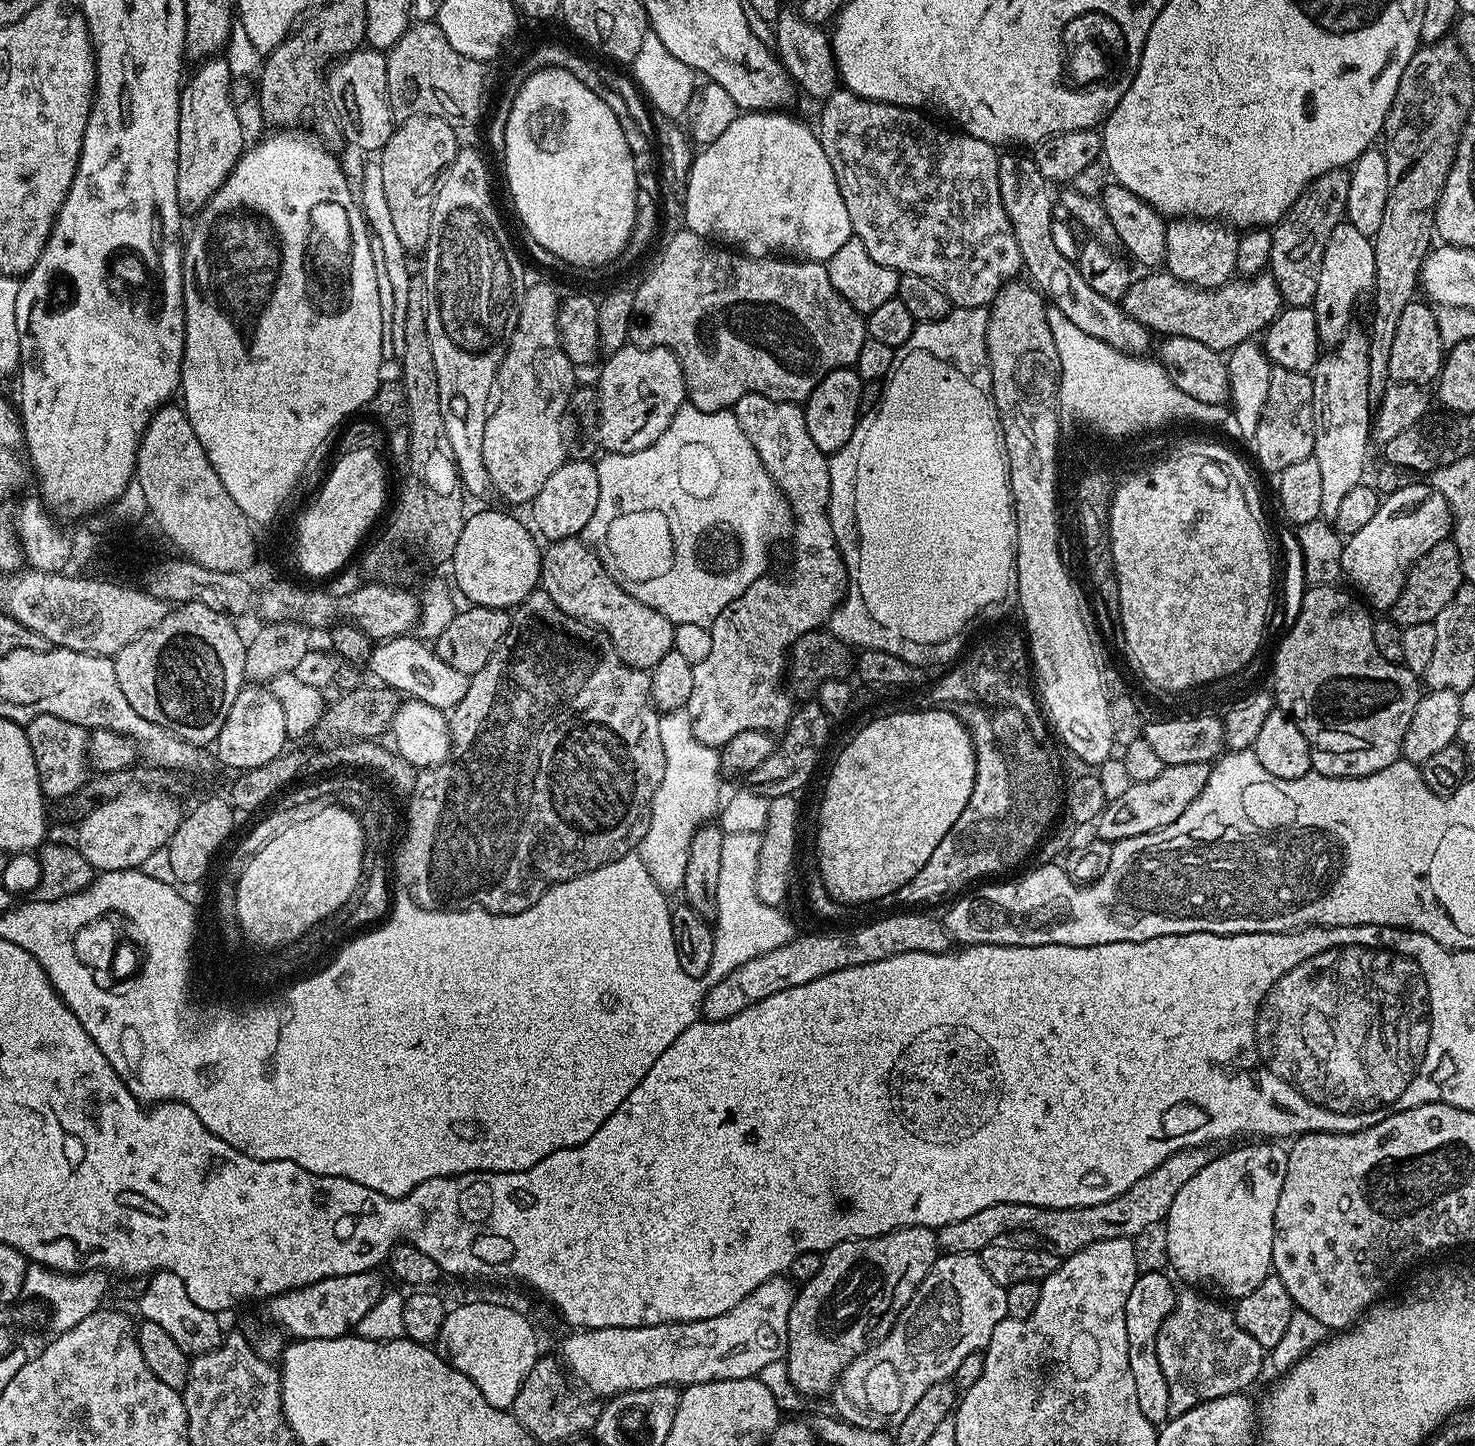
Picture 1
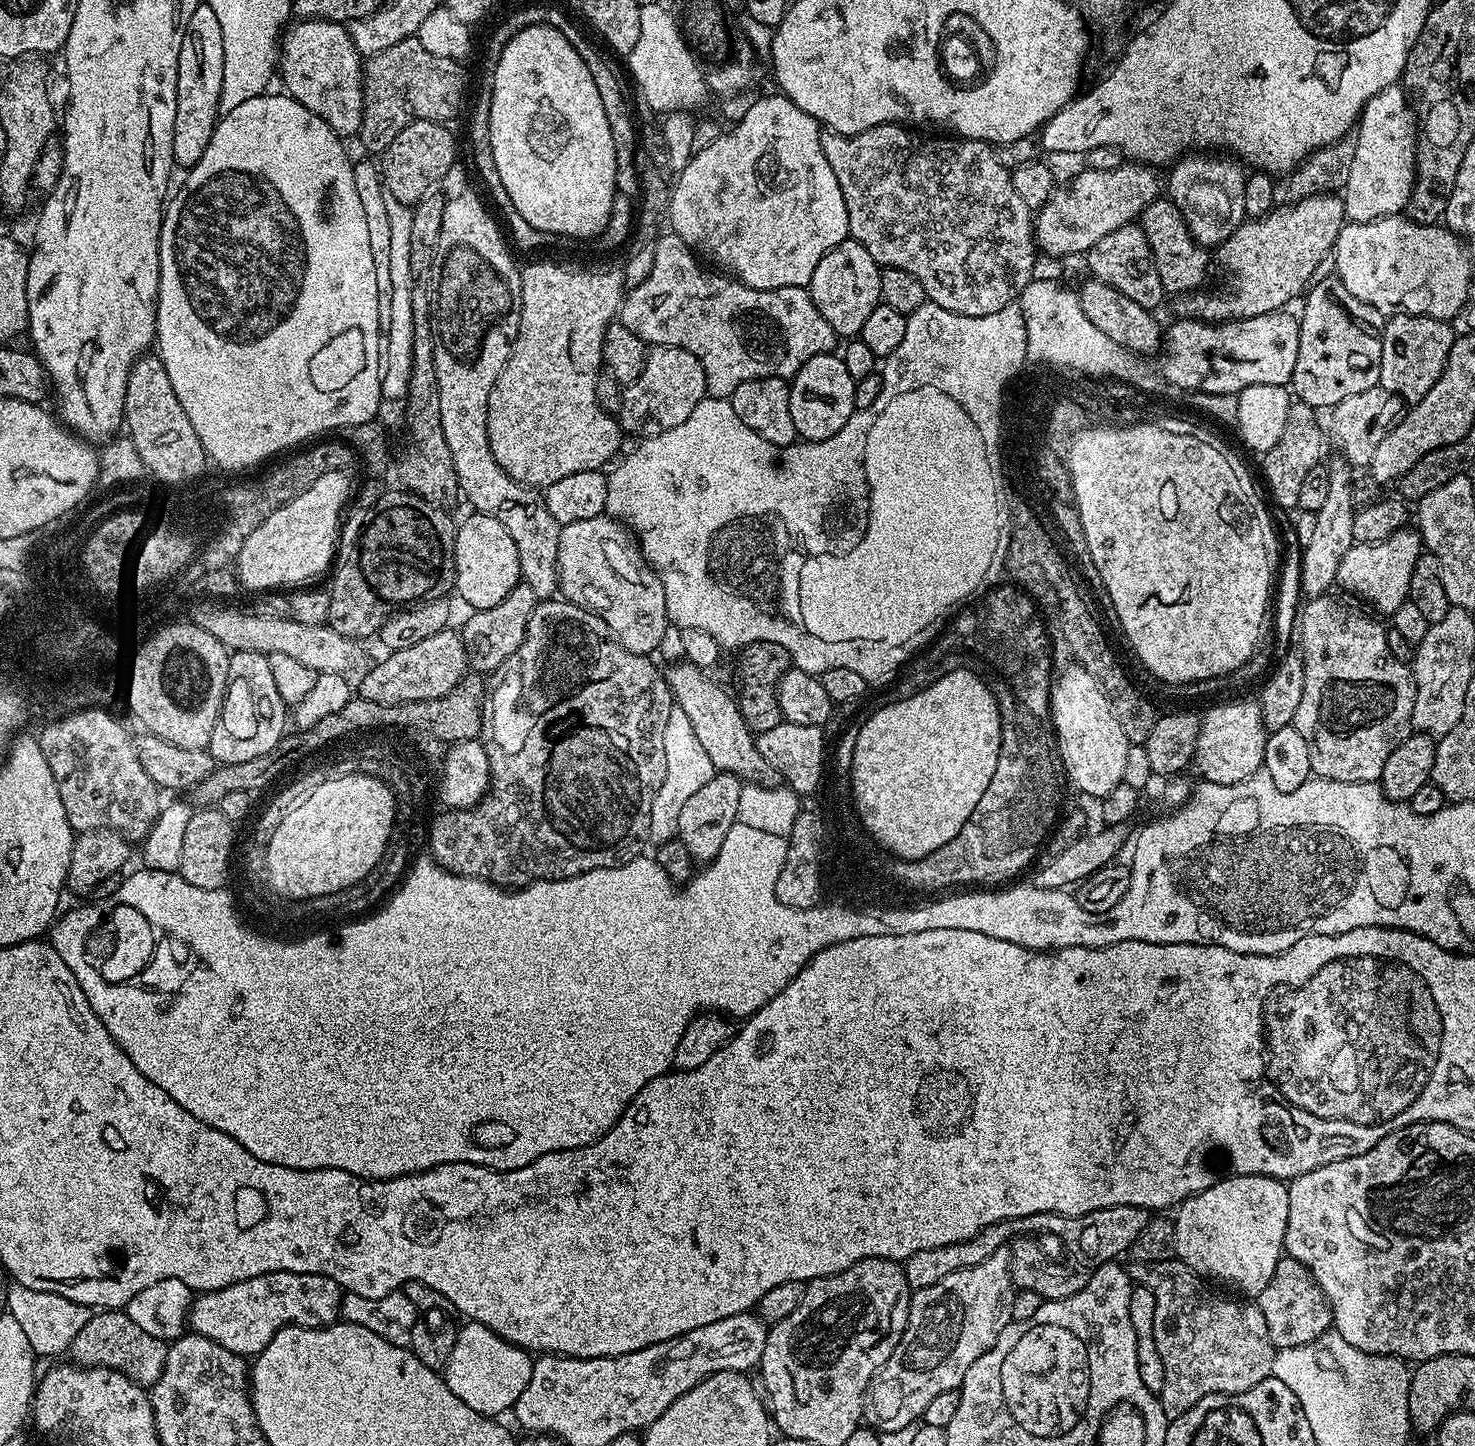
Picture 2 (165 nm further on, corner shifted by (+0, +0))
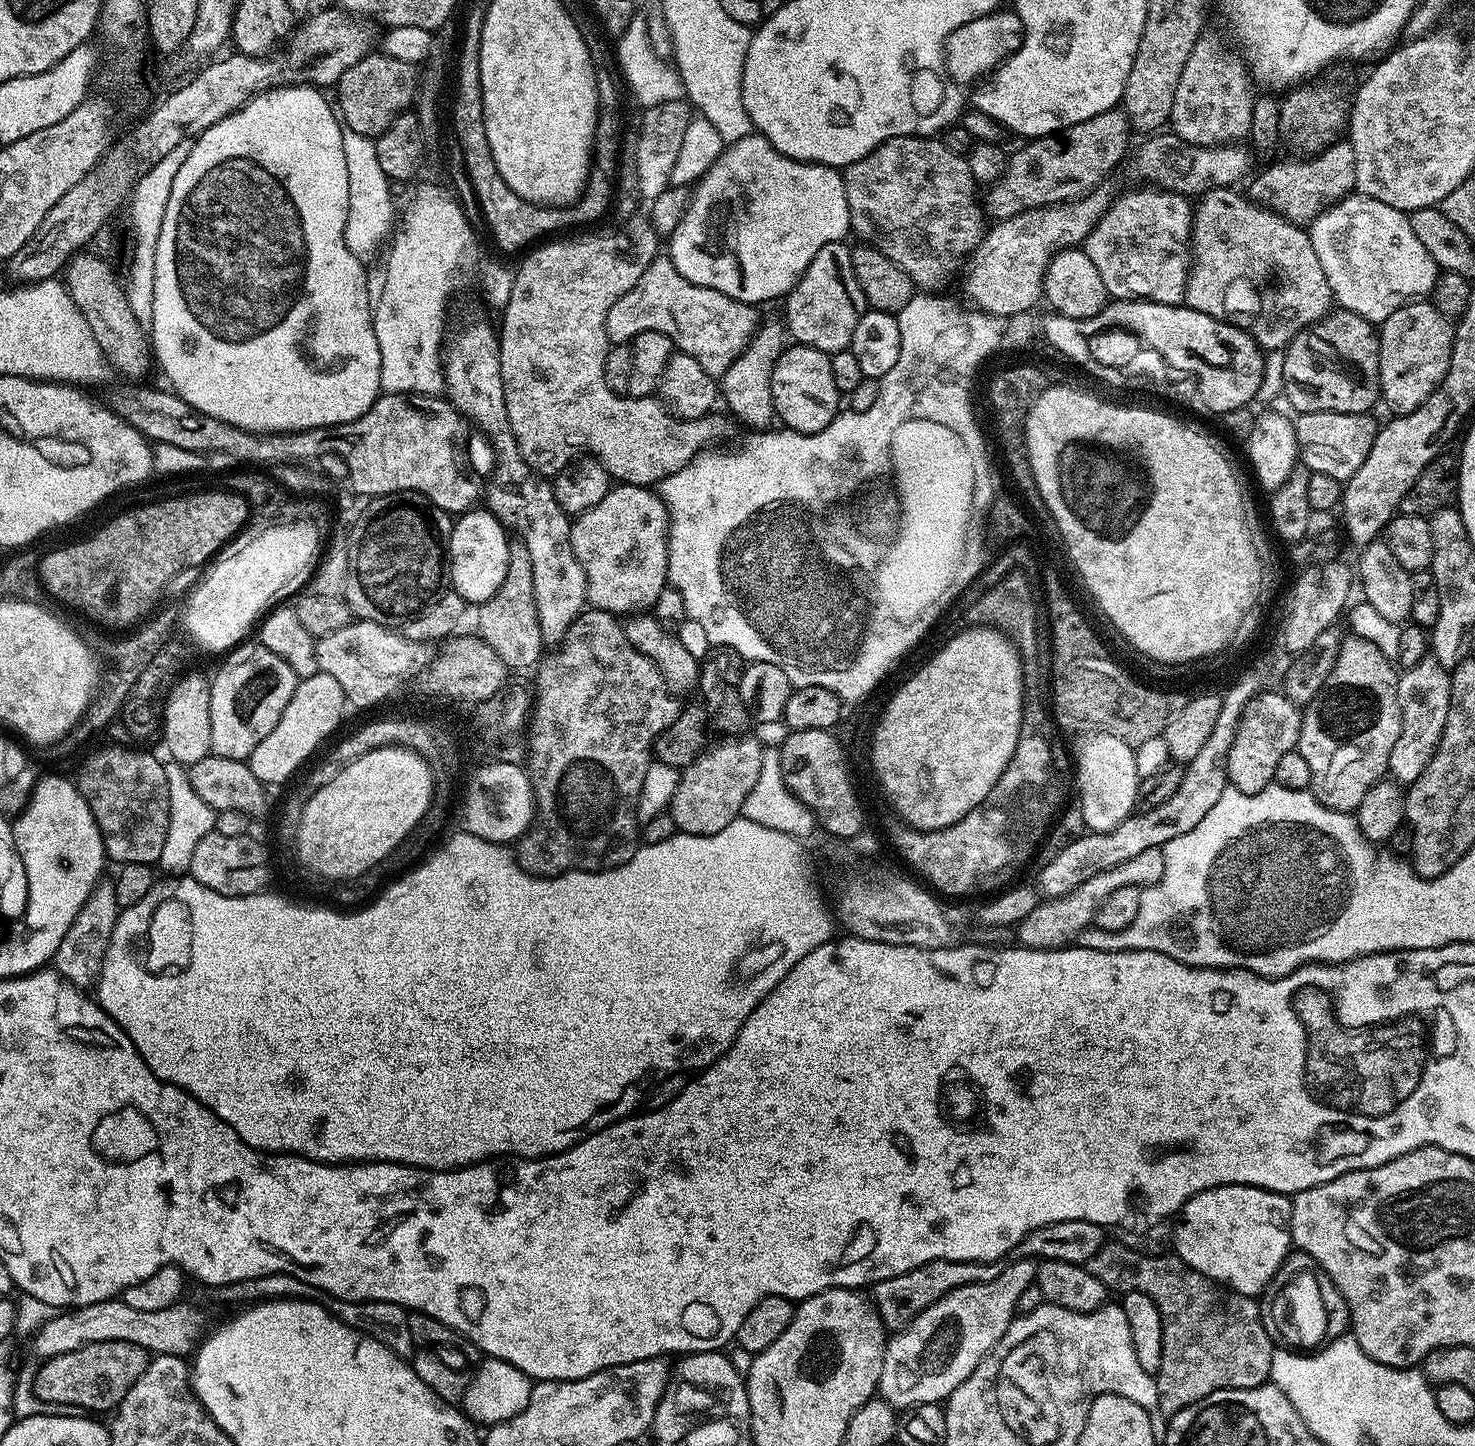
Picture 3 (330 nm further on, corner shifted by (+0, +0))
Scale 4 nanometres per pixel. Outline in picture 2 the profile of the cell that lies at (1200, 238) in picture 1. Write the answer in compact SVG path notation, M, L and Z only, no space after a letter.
M1185 154L1171 165L1170 171L1172 173L1169 174L1168 180L1166 176L1167 199L1171 200L1174 206L1178 206L1196 243L1204 245L1208 250L1215 249L1223 240L1230 238L1230 234L1234 234L1234 230L1238 230L1240 224L1244 223L1246 219L1244 215L1246 210L1246 190L1244 189L1246 168L1241 161L1228 154Z

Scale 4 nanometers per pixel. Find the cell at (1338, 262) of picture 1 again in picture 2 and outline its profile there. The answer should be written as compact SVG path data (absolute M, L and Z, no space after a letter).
M1335 274L1323 276L1321 275L1307 289L1303 297L1303 300L1305 299L1304 313L1299 313L1298 316L1300 322L1298 359L1294 362L1294 374L1290 381L1290 388L1296 400L1306 402L1311 408L1317 410L1323 410L1323 408L1331 410L1338 402L1342 402L1342 398L1360 396L1362 390L1370 390L1379 385L1382 370L1382 338L1386 320L1378 310L1354 298L1354 294L1346 290L1339 276Z

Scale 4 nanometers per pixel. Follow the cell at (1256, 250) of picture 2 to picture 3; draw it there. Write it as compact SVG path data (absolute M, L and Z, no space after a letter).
M1341 138L1337 144L1331 144L1317 156L1287 159L1281 164L1272 164L1269 168L1262 169L1256 177L1253 175L1247 181L1246 195L1253 204L1281 213L1294 224L1308 226L1327 208L1331 208L1345 196L1353 195L1356 187L1354 146L1347 139Z

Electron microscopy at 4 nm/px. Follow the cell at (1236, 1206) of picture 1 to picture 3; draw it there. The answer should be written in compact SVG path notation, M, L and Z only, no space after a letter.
M1227 1184L1202 1190L1202 1194L1194 1194L1194 1198L1190 1198L1179 1213L1180 1225L1177 1223L1174 1228L1175 1255L1208 1280L1214 1280L1243 1296L1259 1297L1293 1247L1291 1213L1292 1201L1283 1192L1265 1192L1249 1184Z

